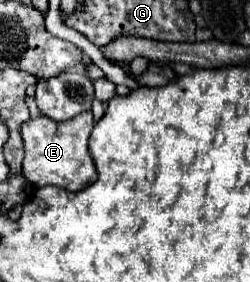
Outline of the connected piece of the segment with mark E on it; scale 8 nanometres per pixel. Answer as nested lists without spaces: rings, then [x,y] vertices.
[[[91,112],[77,114],[67,122],[51,122],[47,116],[39,116],[35,120],[27,120],[21,126],[21,136],[25,144],[25,160],[23,160],[23,176],[37,188],[41,186],[59,186],[71,192],[83,190],[93,184],[97,178],[93,160],[87,150],[87,140],[91,136],[95,122]]]

